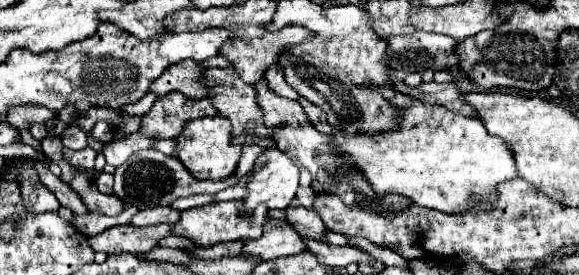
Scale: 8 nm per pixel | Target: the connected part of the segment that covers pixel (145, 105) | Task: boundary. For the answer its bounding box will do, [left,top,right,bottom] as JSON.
[119,94,155,116]

